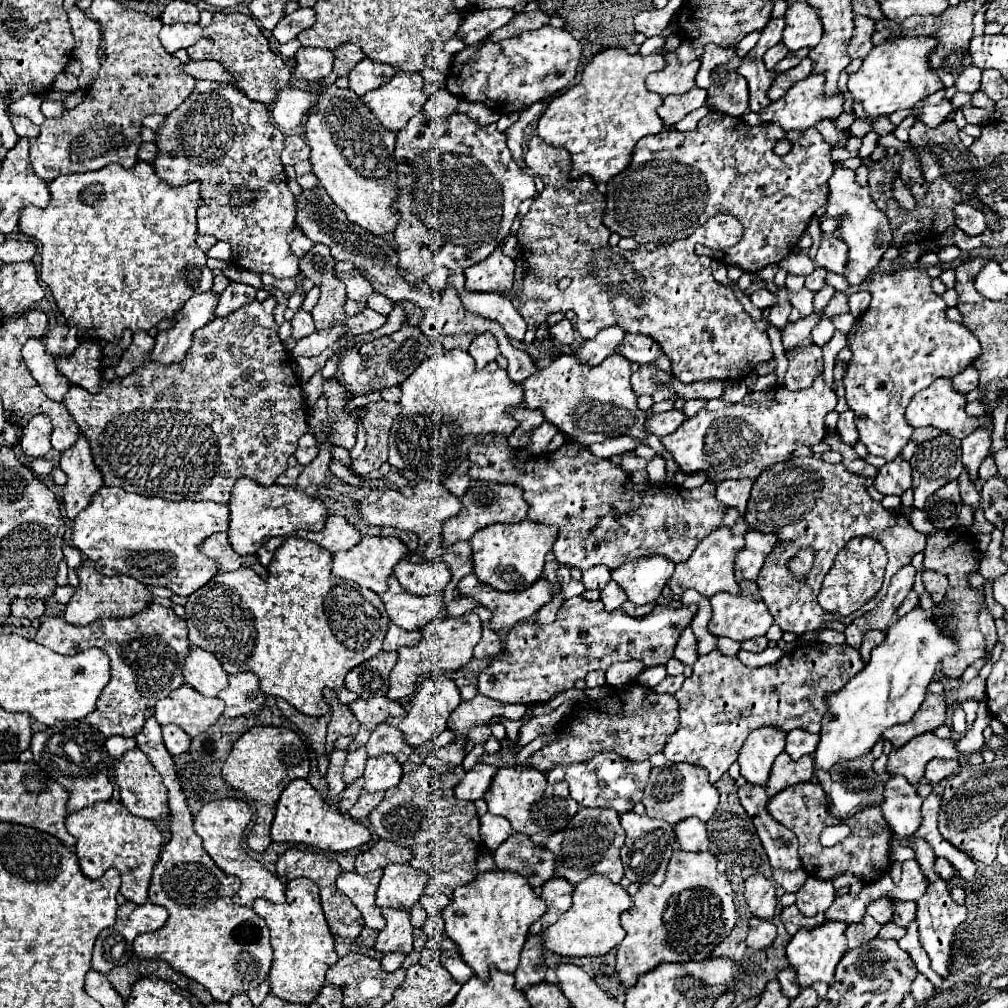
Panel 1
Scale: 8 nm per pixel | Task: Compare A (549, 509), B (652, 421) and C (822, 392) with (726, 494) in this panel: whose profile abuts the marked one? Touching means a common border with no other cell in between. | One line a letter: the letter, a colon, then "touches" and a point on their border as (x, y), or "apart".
A: touches (724, 503)
B: apart
C: touches (735, 479)

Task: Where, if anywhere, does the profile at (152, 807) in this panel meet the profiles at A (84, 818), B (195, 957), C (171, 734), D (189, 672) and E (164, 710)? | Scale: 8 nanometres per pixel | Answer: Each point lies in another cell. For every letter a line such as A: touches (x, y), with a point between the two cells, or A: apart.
A: touches (136, 814)
B: touches (160, 776)
C: apart
D: apart
E: apart

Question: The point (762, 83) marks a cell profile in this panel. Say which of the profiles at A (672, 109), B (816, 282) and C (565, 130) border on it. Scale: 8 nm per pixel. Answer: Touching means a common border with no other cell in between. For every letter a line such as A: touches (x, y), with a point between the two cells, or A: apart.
A: apart
B: apart
C: apart

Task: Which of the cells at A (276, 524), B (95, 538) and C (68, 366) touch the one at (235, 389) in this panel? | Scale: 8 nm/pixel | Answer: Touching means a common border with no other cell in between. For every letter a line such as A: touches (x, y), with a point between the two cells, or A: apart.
A: touches (250, 480)
B: touches (164, 498)
C: touches (88, 390)

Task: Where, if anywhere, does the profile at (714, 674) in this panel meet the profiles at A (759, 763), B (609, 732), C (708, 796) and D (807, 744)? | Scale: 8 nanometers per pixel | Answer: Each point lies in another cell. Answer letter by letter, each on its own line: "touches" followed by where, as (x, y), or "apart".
A: touches (755, 730)
B: touches (677, 722)
C: touches (698, 766)
D: touches (804, 730)

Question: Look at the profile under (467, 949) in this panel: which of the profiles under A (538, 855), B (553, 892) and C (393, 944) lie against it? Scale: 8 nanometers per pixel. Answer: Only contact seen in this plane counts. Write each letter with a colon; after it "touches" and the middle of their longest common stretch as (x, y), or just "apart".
A: touches (517, 874)
B: touches (542, 915)
C: apart

